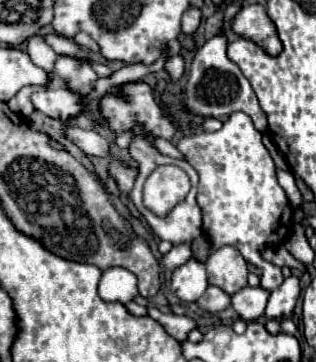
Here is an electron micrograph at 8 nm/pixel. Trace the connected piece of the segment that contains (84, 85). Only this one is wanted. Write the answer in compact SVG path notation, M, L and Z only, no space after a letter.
M67 55L57 57L55 75L65 83L65 87L79 93L89 93L91 83L97 79L97 73L93 71L89 61L67 57Z

